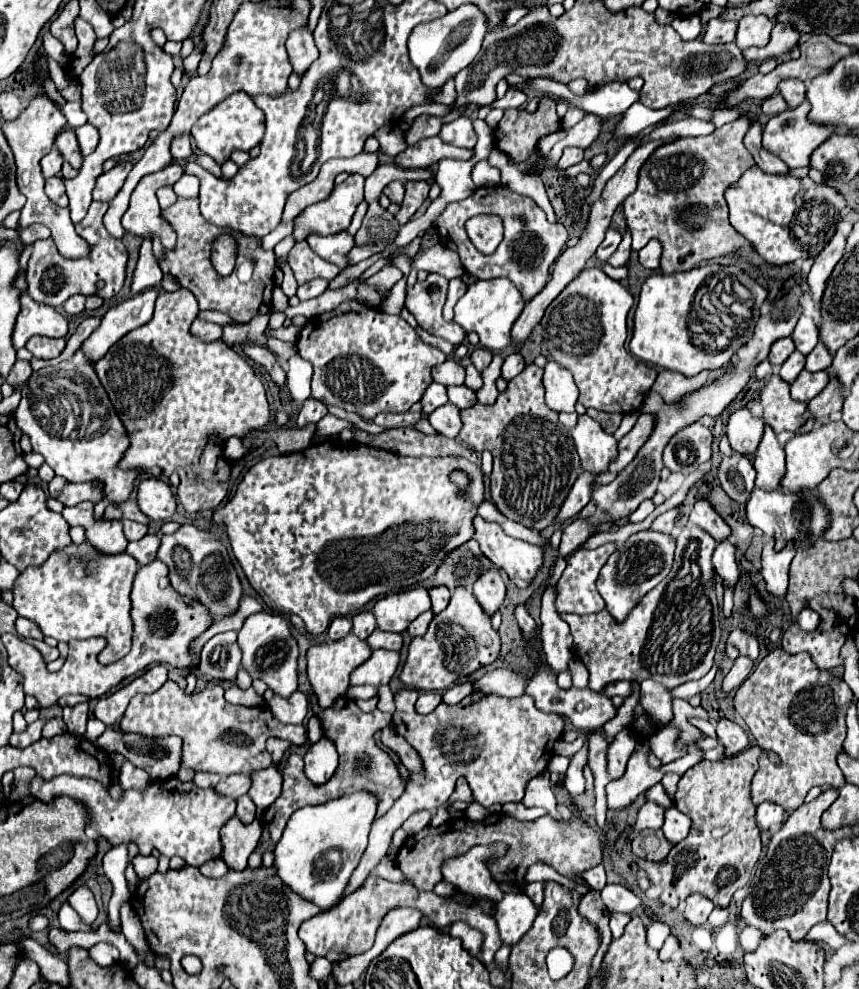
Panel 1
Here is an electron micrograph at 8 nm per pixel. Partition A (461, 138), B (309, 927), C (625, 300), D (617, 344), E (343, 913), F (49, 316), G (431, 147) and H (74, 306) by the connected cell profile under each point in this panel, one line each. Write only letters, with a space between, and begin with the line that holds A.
A
B E
C D
F
G
H

